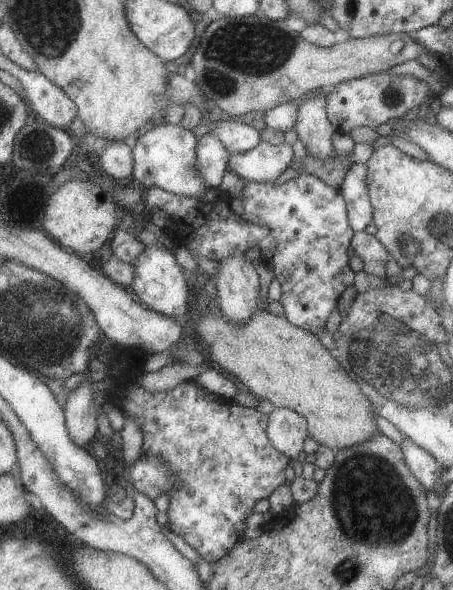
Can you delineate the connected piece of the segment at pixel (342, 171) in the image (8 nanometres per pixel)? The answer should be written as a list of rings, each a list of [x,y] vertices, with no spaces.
[[[334,150],[332,156],[328,156],[328,158],[306,154],[298,164],[292,160],[288,166],[294,166],[298,170],[298,176],[300,174],[314,176],[320,182],[324,182],[326,186],[330,186],[336,192],[340,192],[340,184],[344,182],[346,172],[350,170],[350,164],[352,164],[350,156],[352,156],[352,150],[348,154]]]

